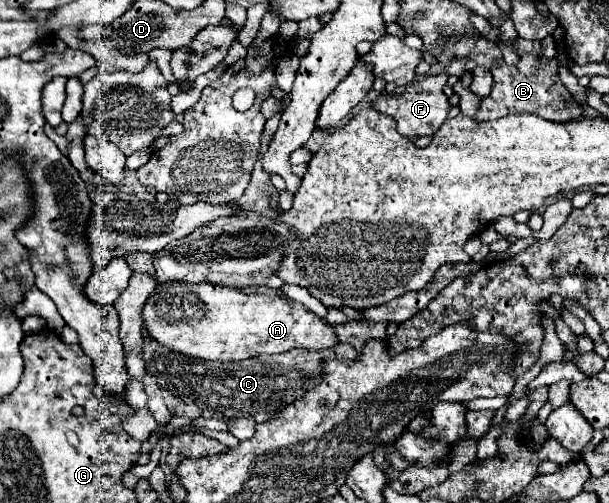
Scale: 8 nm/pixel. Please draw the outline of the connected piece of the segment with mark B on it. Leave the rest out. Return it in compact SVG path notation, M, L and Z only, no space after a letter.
M526 53L520 57L520 61L516 65L498 65L492 69L492 93L488 97L484 97L480 101L478 113L474 115L474 121L484 123L484 121L492 121L498 117L506 117L510 113L534 113L542 119L554 121L554 123L566 123L566 121L574 121L578 117L582 117L582 105L578 105L574 101L574 97L570 95L570 91L566 89L566 85L560 81L558 75L558 65L570 65L568 57L562 53L558 57L544 57L544 55L532 55Z

